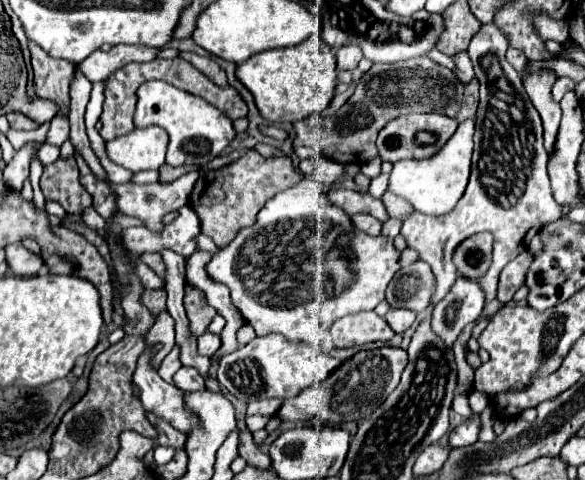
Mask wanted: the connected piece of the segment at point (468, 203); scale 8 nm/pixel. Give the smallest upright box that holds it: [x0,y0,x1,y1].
[400,25,562,307]

